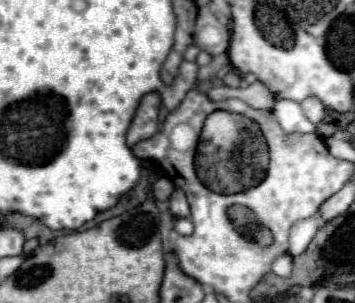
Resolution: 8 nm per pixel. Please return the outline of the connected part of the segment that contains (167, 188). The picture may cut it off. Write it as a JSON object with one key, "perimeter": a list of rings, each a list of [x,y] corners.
{"perimeter":[[[158,178],[154,184],[152,184],[152,190],[154,190],[154,198],[158,200],[158,202],[166,202],[170,196],[172,196],[172,192],[174,192],[174,184],[168,180],[168,178]]]}

